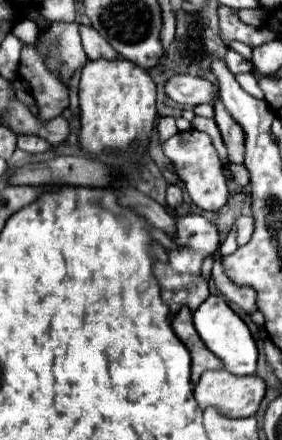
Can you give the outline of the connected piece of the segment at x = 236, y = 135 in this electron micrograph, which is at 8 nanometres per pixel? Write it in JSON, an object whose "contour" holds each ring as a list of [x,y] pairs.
{"contour":[[[219,97],[215,99],[213,107],[215,107],[215,123],[219,125],[223,141],[229,149],[231,163],[243,163],[243,159],[245,159],[245,133],[243,133],[241,125],[227,113],[227,109]]]}

